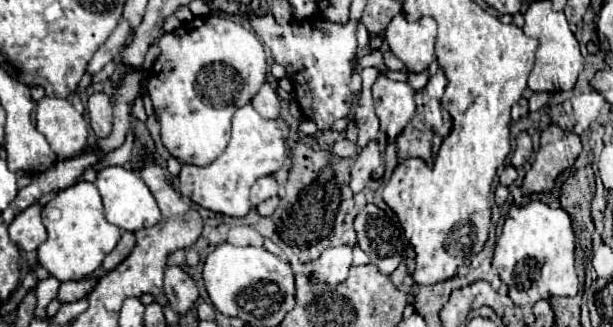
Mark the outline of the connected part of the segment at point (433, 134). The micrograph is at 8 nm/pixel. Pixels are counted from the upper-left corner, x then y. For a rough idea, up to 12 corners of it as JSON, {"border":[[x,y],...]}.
{"border":[[445,77],[415,93],[413,121],[395,139],[399,159],[433,165],[451,117]]}

